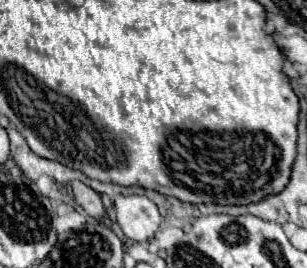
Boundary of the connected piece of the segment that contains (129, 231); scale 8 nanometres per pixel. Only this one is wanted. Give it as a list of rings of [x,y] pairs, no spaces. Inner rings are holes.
[[[117,196],[113,200],[123,234],[133,242],[151,240],[161,224],[157,206],[145,196]]]

